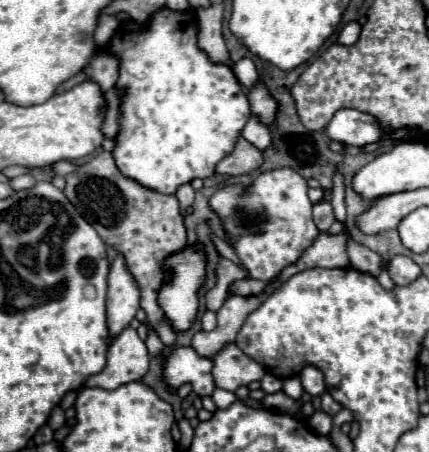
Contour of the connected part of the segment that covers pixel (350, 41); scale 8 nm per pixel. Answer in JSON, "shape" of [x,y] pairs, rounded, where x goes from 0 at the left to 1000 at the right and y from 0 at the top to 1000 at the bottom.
{"shape":[[[811,51],[793,77],[788,77],[788,100],[825,100],[839,82],[839,55],[834,51]]]}

